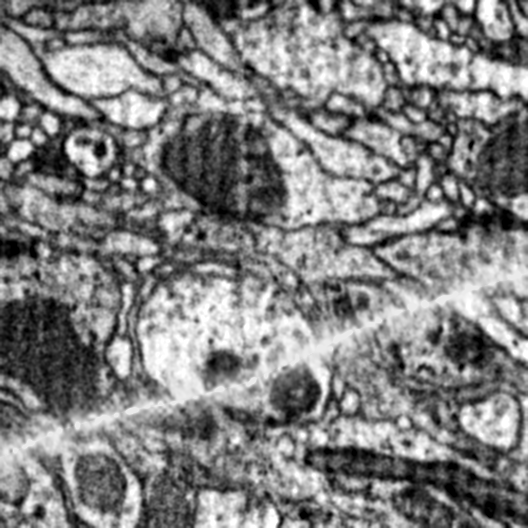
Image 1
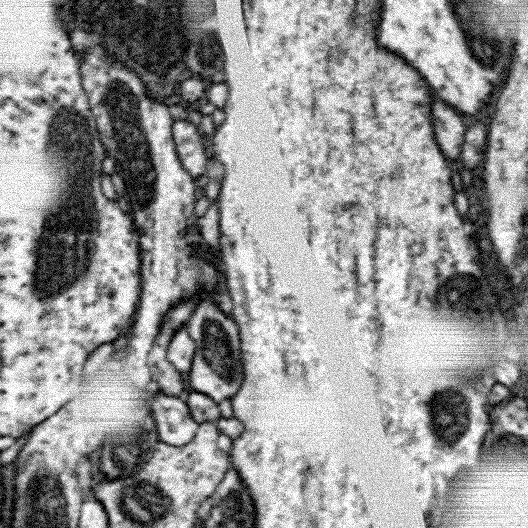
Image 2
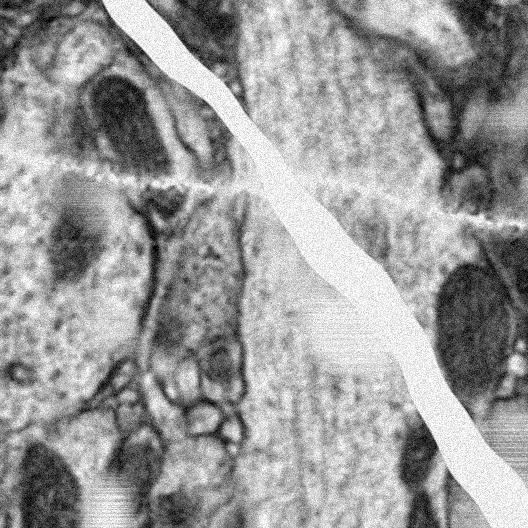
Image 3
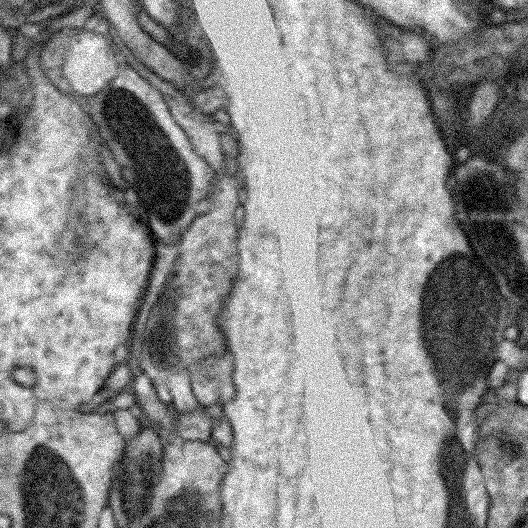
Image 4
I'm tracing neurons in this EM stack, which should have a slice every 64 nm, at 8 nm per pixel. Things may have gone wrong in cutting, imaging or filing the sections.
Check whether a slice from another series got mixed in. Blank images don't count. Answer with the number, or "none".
1

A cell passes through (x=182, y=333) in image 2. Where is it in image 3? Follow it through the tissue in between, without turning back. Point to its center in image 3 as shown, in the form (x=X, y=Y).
(x=188, y=377)

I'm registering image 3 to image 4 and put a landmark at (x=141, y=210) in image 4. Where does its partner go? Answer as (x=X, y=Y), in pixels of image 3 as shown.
(x=141, y=199)

